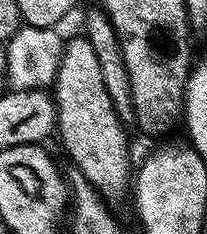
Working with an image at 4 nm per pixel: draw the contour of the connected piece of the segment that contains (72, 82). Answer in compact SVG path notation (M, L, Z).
M83 36L69 38L64 43L64 54L59 64L55 81L55 101L57 104L56 129L61 130L61 142L74 162L76 173L81 174L98 194L106 200L126 197L131 186L131 166L129 170L129 142L125 139L126 127L117 119L115 108L111 104L111 96L107 96L107 88L103 88L103 72L99 72L99 59L95 57L95 48Z

